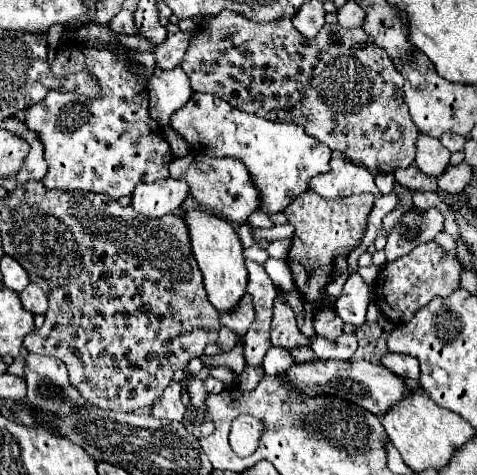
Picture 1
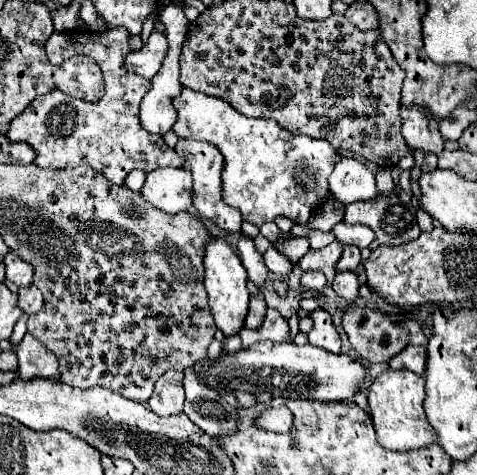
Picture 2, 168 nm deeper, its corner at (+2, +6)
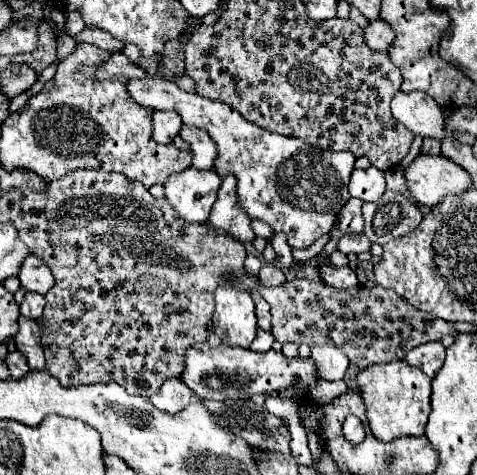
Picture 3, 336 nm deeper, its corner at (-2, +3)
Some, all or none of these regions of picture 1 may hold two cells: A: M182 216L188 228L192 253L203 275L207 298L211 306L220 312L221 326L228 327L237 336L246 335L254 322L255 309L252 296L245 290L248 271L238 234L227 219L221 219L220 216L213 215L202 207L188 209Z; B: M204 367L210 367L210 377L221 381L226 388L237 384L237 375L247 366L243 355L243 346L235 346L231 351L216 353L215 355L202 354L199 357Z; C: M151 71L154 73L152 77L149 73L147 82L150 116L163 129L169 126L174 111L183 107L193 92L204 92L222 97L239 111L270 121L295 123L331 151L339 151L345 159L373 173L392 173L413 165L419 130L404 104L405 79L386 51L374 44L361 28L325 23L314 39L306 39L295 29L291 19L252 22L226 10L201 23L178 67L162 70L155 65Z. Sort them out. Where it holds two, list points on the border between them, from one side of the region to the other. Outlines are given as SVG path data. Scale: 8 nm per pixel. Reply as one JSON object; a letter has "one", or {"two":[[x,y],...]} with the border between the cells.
{"A":{"two":[[246,293],[230,312],[220,313]]},"B":{"two":[[211,367],[227,366],[236,375]]},"C":{"two":[[178,66],[185,73],[193,91]]}}

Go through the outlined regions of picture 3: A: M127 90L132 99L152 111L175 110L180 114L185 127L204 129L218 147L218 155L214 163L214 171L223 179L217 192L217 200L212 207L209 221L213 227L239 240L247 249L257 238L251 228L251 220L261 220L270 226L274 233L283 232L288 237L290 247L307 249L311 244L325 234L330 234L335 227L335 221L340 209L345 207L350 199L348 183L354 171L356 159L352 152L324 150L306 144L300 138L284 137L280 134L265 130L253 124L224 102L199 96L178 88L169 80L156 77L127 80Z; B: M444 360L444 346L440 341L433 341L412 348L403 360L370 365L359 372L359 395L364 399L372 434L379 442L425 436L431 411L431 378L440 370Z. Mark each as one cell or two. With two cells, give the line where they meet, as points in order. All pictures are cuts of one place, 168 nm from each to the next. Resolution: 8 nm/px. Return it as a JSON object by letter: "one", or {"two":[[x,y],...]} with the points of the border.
{"A":{"two":[[223,179],[229,174],[232,176],[235,183],[236,204],[251,219]]},"B":{"two":[[402,361],[418,367],[430,379]]}}

